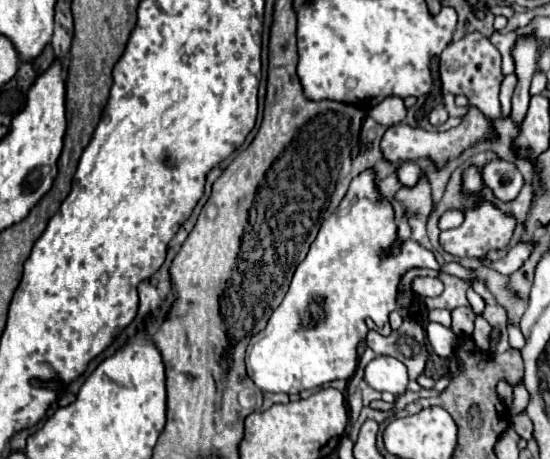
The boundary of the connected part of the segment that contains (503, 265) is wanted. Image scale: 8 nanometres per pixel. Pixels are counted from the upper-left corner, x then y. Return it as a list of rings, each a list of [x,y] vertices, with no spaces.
[[[520,243],[520,245],[514,245],[508,251],[508,255],[502,257],[502,259],[498,259],[498,261],[488,261],[488,257],[484,257],[480,261],[486,267],[490,267],[490,269],[502,273],[502,275],[510,275],[510,273],[514,273],[514,271],[518,271],[522,267],[522,263],[528,259],[528,255],[530,255],[530,247],[524,245],[524,243]]]

